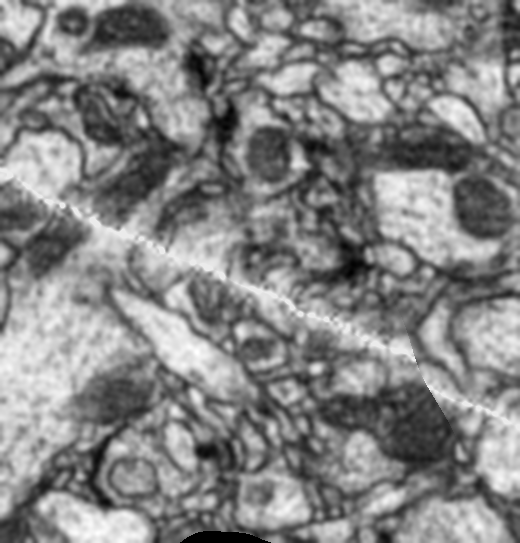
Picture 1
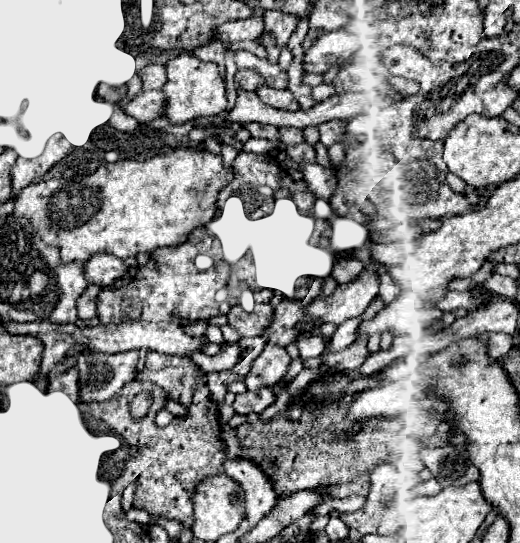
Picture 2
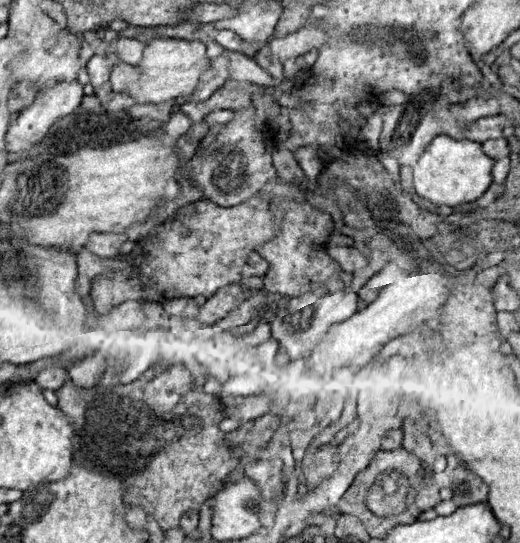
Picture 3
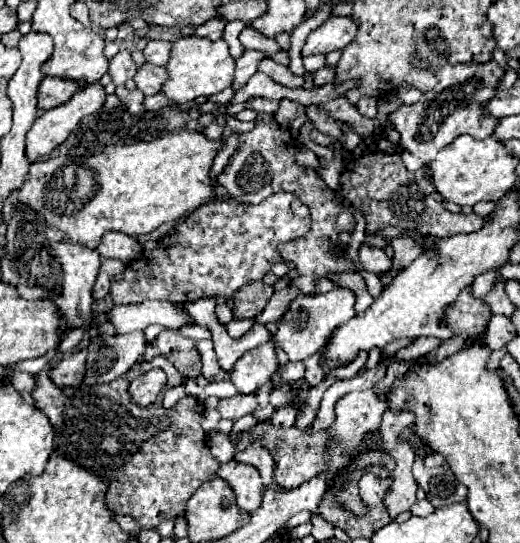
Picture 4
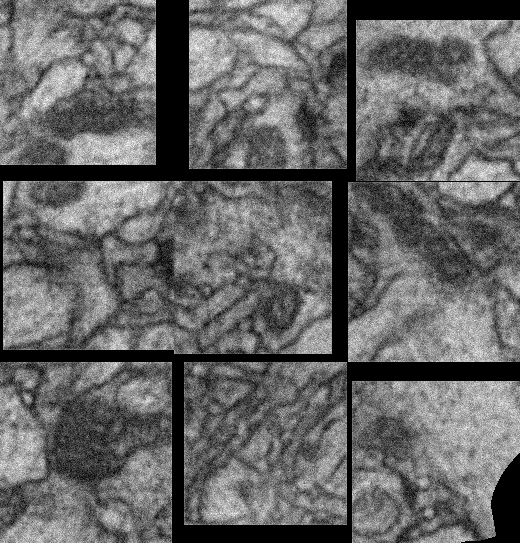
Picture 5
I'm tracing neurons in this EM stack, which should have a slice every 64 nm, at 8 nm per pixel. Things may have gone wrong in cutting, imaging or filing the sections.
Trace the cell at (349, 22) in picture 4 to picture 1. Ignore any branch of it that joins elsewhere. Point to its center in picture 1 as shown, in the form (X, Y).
(226, 45)

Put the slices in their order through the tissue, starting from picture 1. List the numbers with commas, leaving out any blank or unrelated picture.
1, 5, 3, 4, 2

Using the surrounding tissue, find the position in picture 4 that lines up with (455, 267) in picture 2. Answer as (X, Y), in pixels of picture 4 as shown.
(445, 288)

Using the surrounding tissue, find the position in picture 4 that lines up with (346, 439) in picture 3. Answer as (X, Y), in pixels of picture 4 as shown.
(324, 440)

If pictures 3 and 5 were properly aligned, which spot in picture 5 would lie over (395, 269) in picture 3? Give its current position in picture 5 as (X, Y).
(417, 269)

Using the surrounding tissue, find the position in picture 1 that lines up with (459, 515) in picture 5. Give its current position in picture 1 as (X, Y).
(49, 479)

